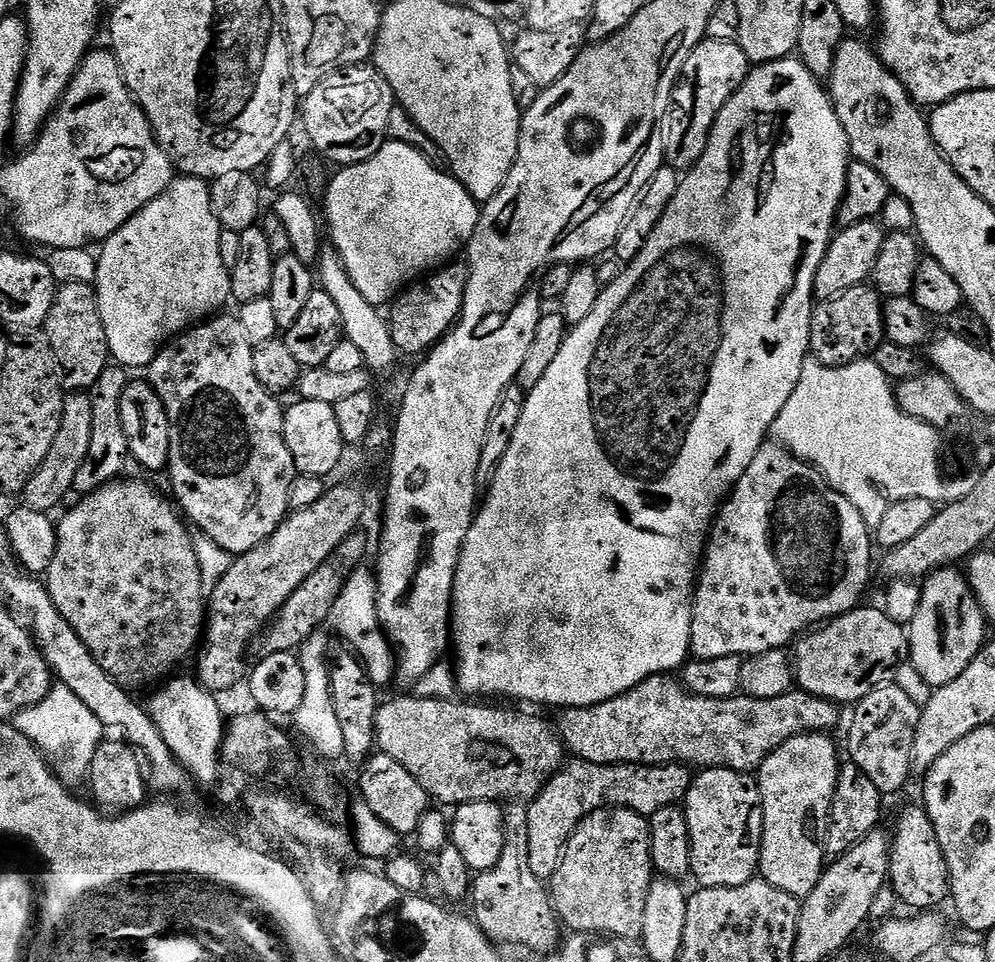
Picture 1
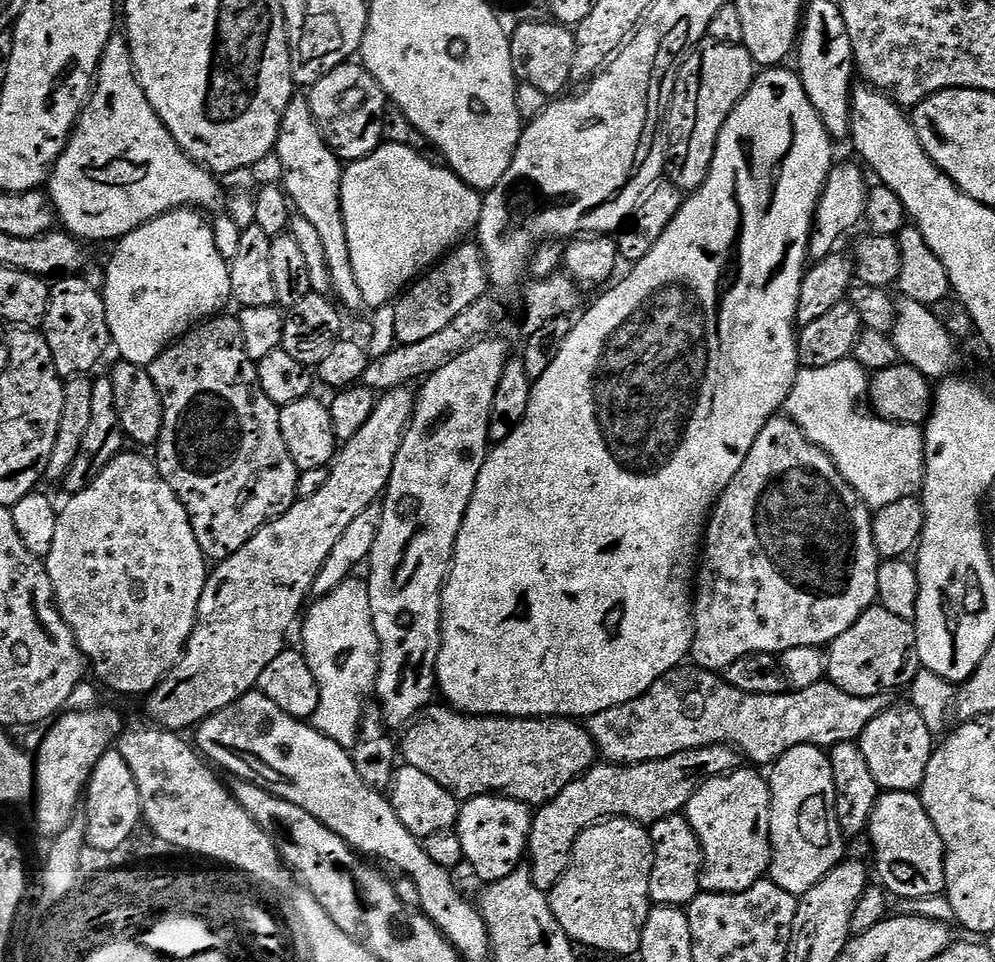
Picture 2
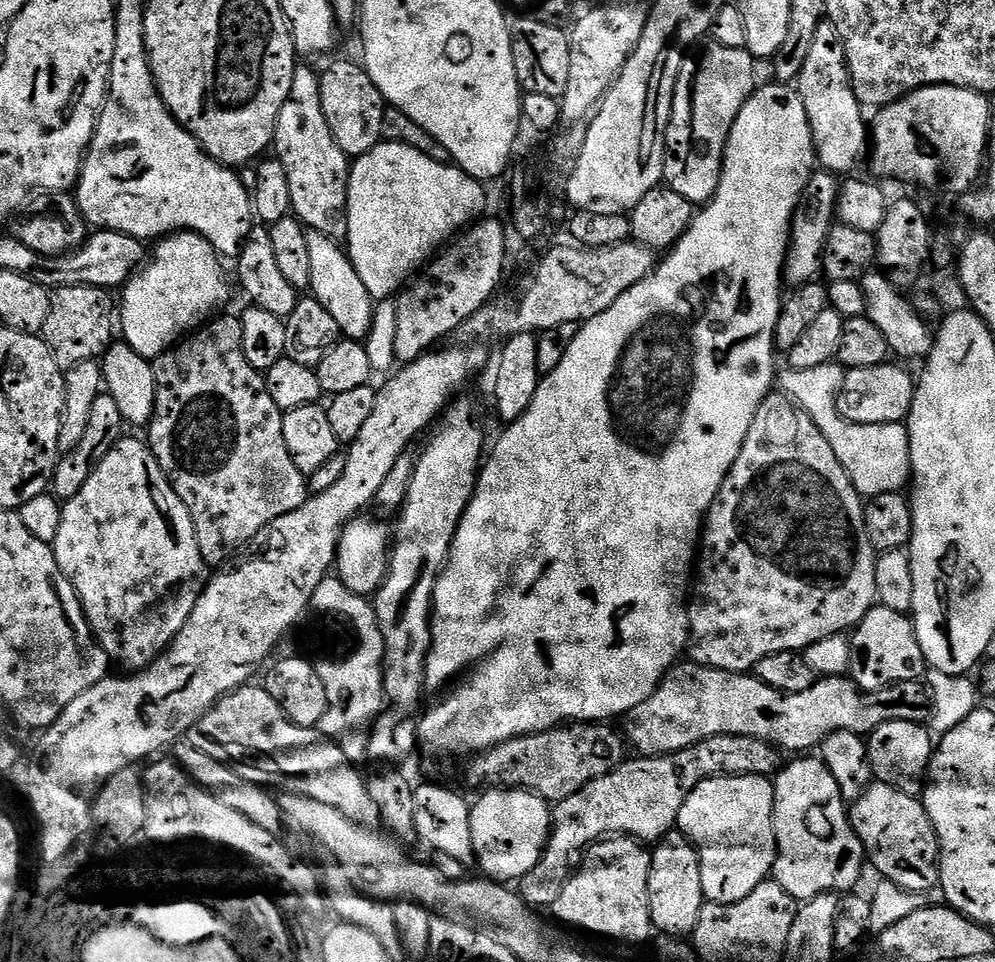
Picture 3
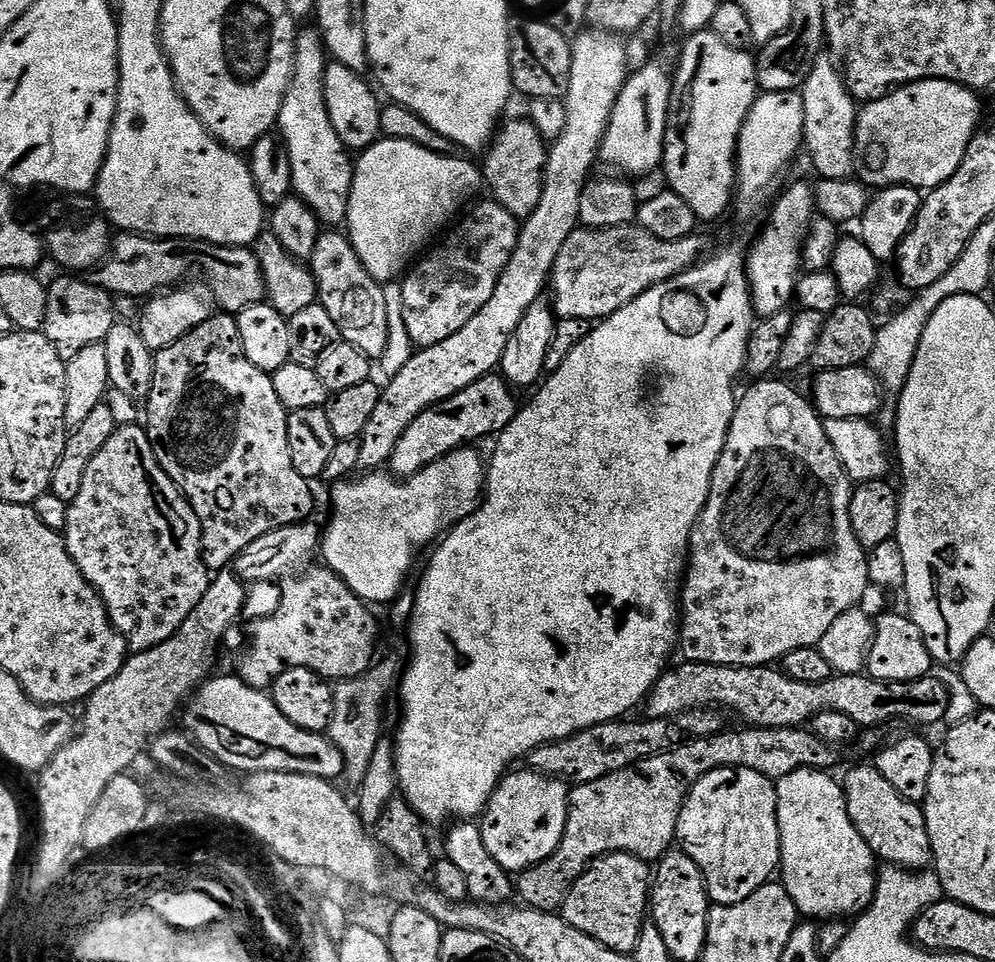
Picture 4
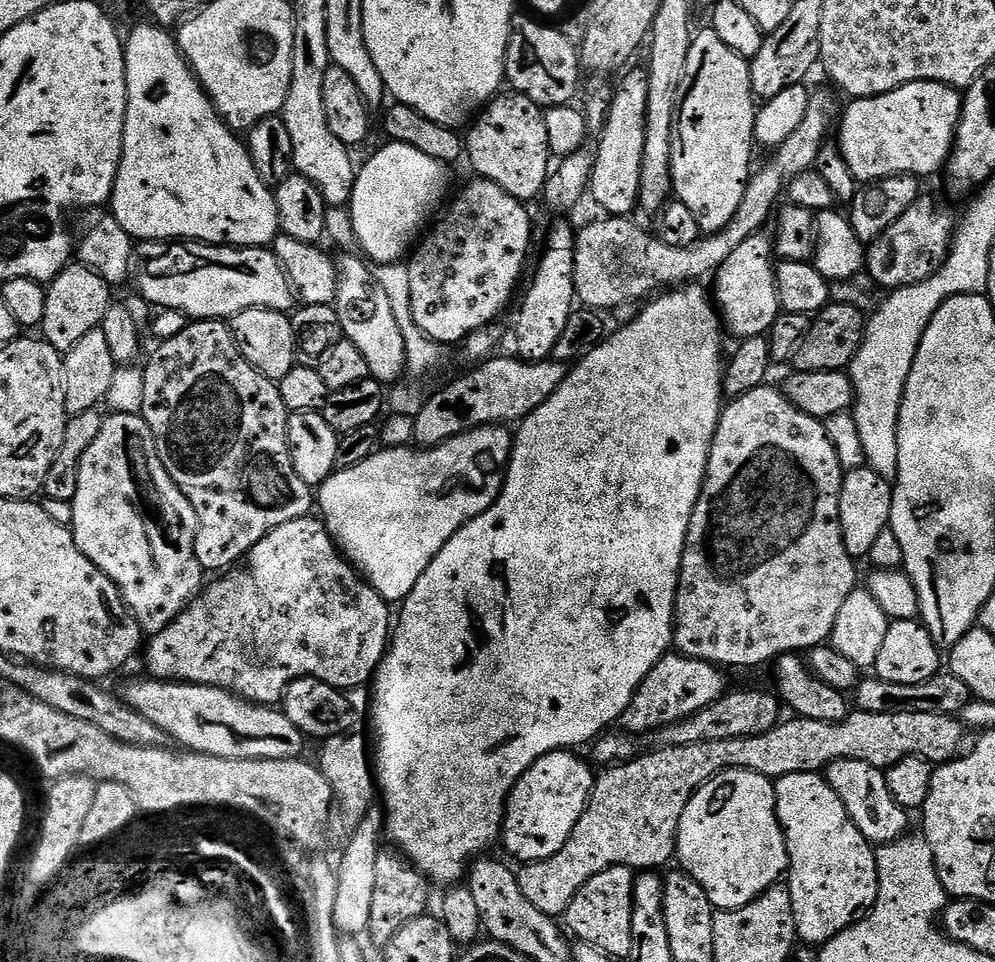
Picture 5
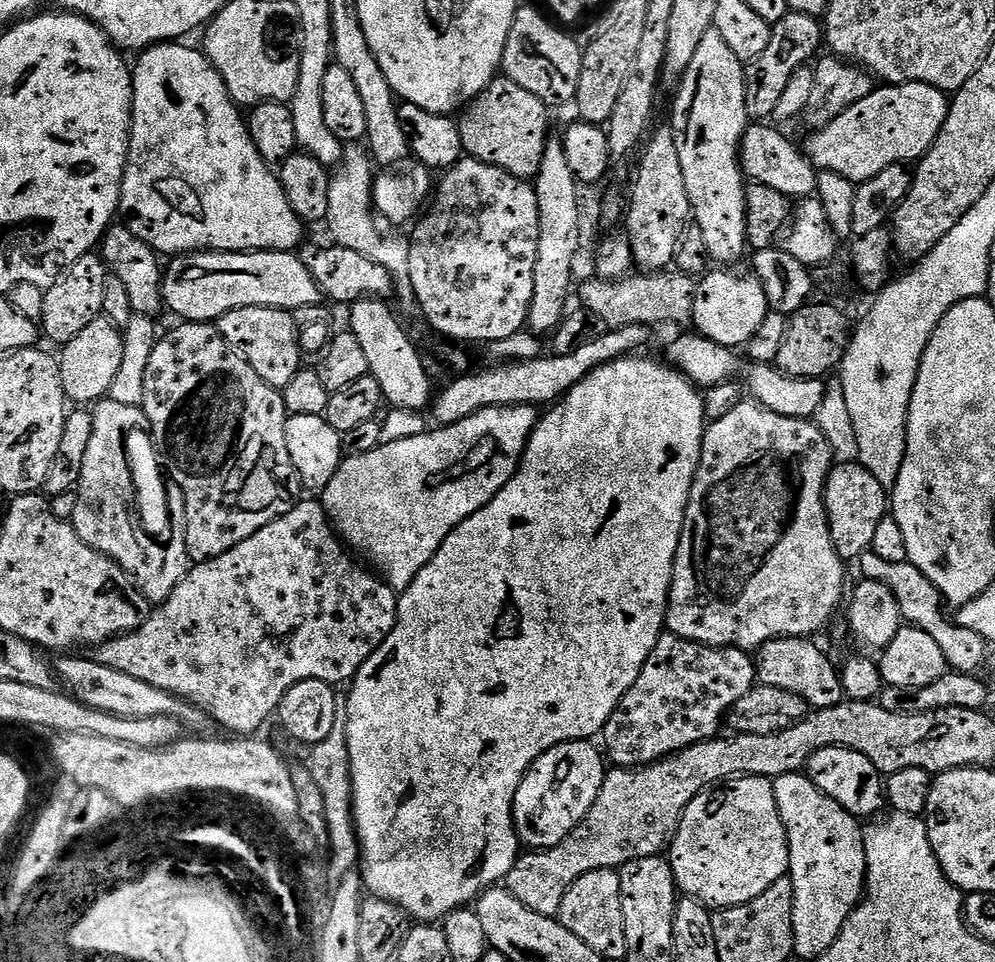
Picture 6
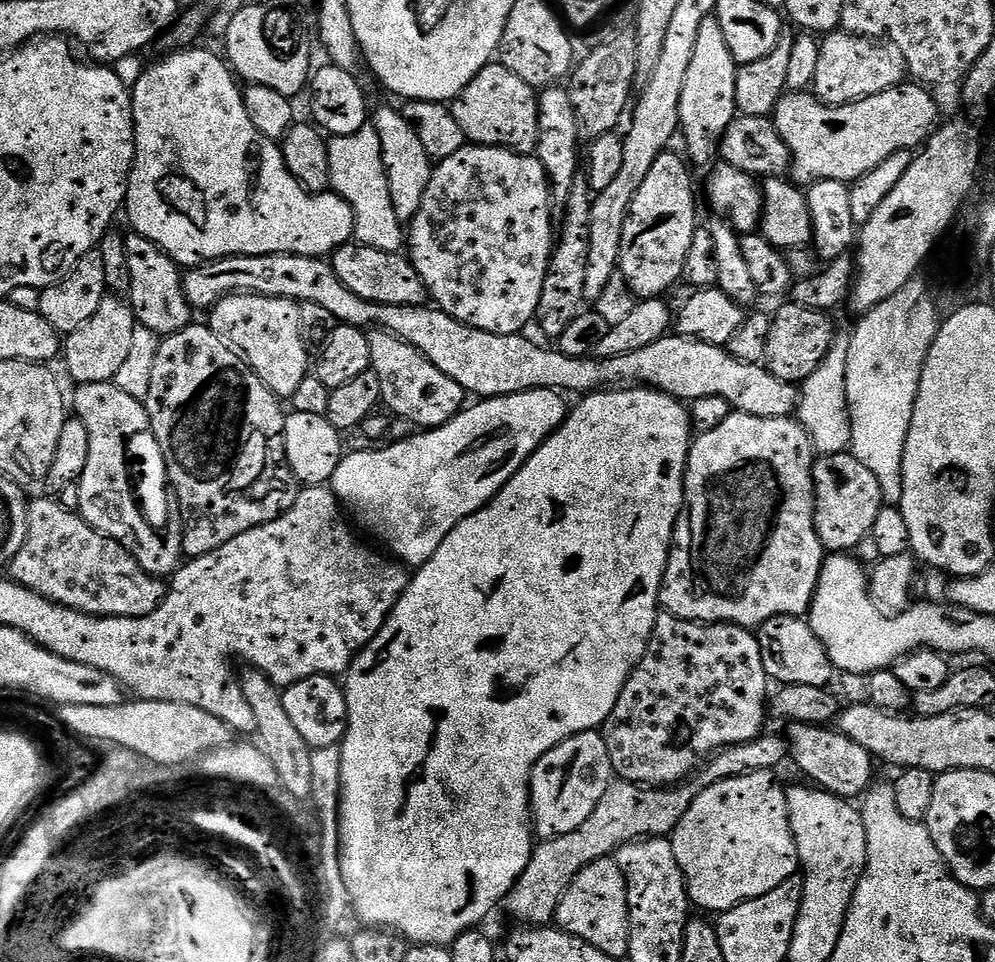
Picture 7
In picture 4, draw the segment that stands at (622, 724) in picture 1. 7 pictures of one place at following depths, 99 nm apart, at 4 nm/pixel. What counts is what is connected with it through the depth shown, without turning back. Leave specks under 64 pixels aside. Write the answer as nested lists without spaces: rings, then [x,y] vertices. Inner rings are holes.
[[[687,663],[681,668],[669,667],[656,681],[646,697],[649,717],[666,718],[688,708],[719,706],[724,710],[733,708],[748,726],[799,728],[818,713],[831,710],[846,714],[857,726],[864,726],[884,723],[891,718],[892,708],[897,708],[902,715],[920,724],[936,724],[945,719],[950,706],[947,687],[932,674],[906,682],[876,680],[867,674],[836,674],[821,684],[803,684],[790,679],[776,666]]]

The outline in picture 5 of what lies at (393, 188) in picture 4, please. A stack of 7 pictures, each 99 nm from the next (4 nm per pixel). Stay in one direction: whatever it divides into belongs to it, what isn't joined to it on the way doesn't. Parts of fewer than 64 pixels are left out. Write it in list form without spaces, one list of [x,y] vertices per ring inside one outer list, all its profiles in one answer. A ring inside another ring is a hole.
[[[395,142],[385,145],[357,171],[350,201],[356,244],[373,265],[403,261],[437,215],[436,207],[445,203],[444,195],[448,192],[449,169],[440,161],[422,154],[422,150],[414,150],[414,146]]]

